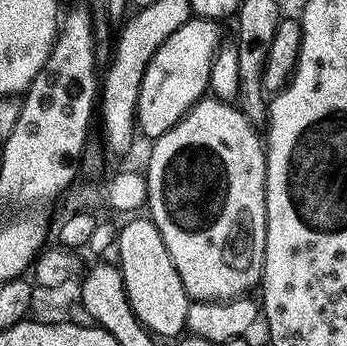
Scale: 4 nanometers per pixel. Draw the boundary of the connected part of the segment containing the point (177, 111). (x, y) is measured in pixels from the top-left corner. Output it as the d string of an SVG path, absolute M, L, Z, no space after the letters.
M192 18L173 32L150 59L138 95L136 117L137 131L141 135L143 132L147 141L153 142L172 130L172 126L179 124L183 116L207 95L214 56L220 47L218 27L213 20Z

